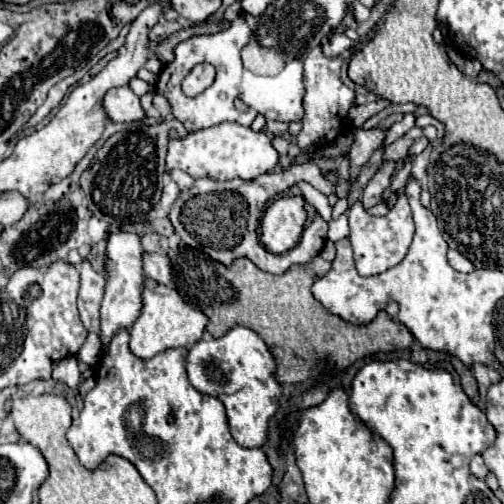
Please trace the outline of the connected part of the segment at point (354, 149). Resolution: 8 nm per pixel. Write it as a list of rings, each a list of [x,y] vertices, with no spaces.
[[[354,129],[354,143],[350,147],[348,159],[350,159],[350,183],[354,183],[360,175],[360,169],[368,163],[370,155],[380,147],[380,143],[386,137],[386,131],[382,129],[370,129],[370,131],[362,131],[362,129]]]

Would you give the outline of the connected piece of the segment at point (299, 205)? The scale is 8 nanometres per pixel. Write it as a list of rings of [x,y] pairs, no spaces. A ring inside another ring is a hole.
[[[280,197],[278,207],[268,207],[260,223],[260,241],[272,253],[292,249],[304,229],[306,211],[302,197]]]

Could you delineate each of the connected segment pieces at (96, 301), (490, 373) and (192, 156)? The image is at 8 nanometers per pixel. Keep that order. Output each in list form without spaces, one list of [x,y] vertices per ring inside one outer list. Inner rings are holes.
[[[80,263],[80,291],[78,291],[78,311],[84,327],[90,333],[100,335],[100,303],[104,297],[104,275],[96,273],[90,263]]]
[[[476,363],[476,367],[472,367],[472,373],[478,381],[478,391],[480,391],[480,409],[486,407],[484,399],[486,399],[486,393],[488,393],[488,387],[494,385],[494,383],[500,383],[502,381],[502,375],[496,371],[496,369],[490,369],[490,367],[484,367],[480,363]]]
[[[224,123],[218,127],[202,129],[198,133],[180,139],[170,135],[168,157],[166,159],[180,159],[184,163],[184,171],[196,177],[208,177],[214,181],[228,181],[228,179],[244,179],[252,181],[258,175],[270,173],[278,165],[278,153],[272,147],[270,137],[264,131],[252,131],[250,127],[242,127],[236,123]]]

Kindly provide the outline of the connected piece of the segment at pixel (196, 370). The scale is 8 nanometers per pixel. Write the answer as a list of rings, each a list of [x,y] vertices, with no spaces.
[[[234,327],[224,337],[204,337],[188,351],[190,383],[206,395],[218,397],[226,407],[230,433],[240,447],[262,447],[268,441],[268,423],[278,413],[282,385],[276,379],[276,359],[262,337],[248,327]]]

